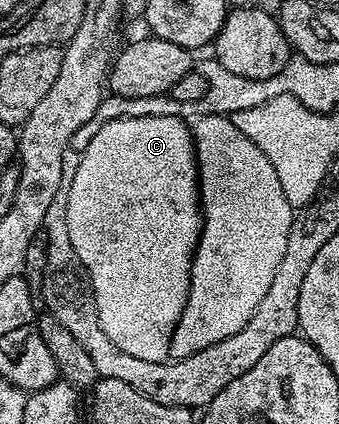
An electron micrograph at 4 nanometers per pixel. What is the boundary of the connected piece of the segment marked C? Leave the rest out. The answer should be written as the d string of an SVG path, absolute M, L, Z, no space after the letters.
M175 115L163 117L131 117L130 119L116 119L105 123L91 137L85 151L80 152L75 177L67 185L67 233L71 233L71 245L75 253L79 253L79 261L89 274L89 284L93 286L93 296L97 306L99 325L103 325L103 333L123 353L131 353L131 357L139 357L139 361L155 361L163 363L169 359L169 346L173 330L177 327L179 317L187 305L189 296L189 270L193 264L193 254L201 236L201 193L199 190L199 176L197 173L197 150L193 148L193 132L190 124L184 118Z

